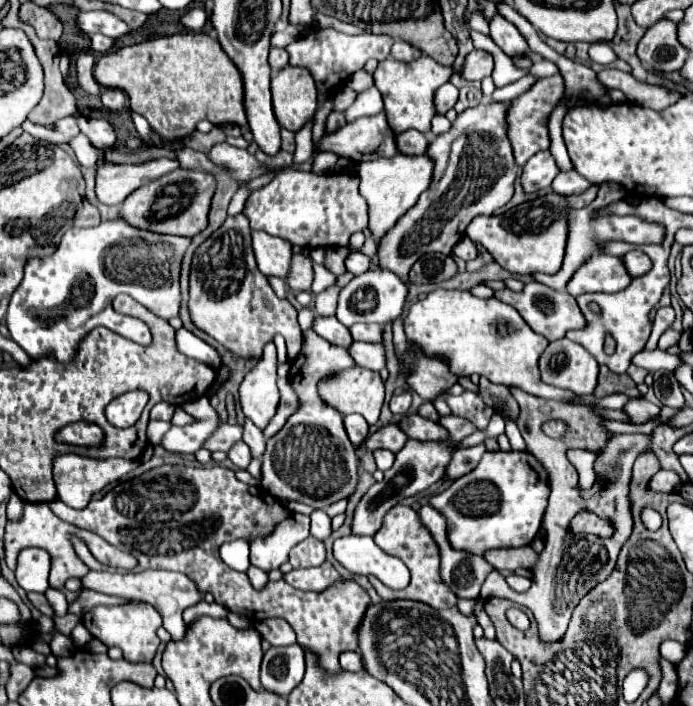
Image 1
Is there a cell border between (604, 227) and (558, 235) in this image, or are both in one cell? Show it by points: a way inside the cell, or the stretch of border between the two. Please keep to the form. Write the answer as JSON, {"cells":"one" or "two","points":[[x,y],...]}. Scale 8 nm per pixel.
{"cells":"two","points":[[531,275],[535,272],[554,274],[561,269],[568,242],[569,212],[589,207],[592,203]]}

